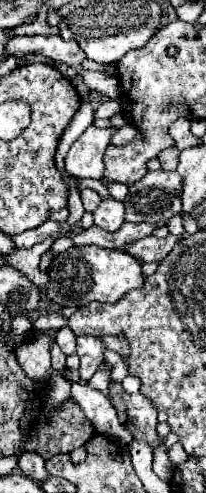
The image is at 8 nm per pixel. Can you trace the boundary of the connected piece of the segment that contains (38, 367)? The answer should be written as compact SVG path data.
M40 335L30 343L22 343L16 349L18 363L26 371L30 379L48 381L52 375L50 367L50 347L54 343L54 335Z

